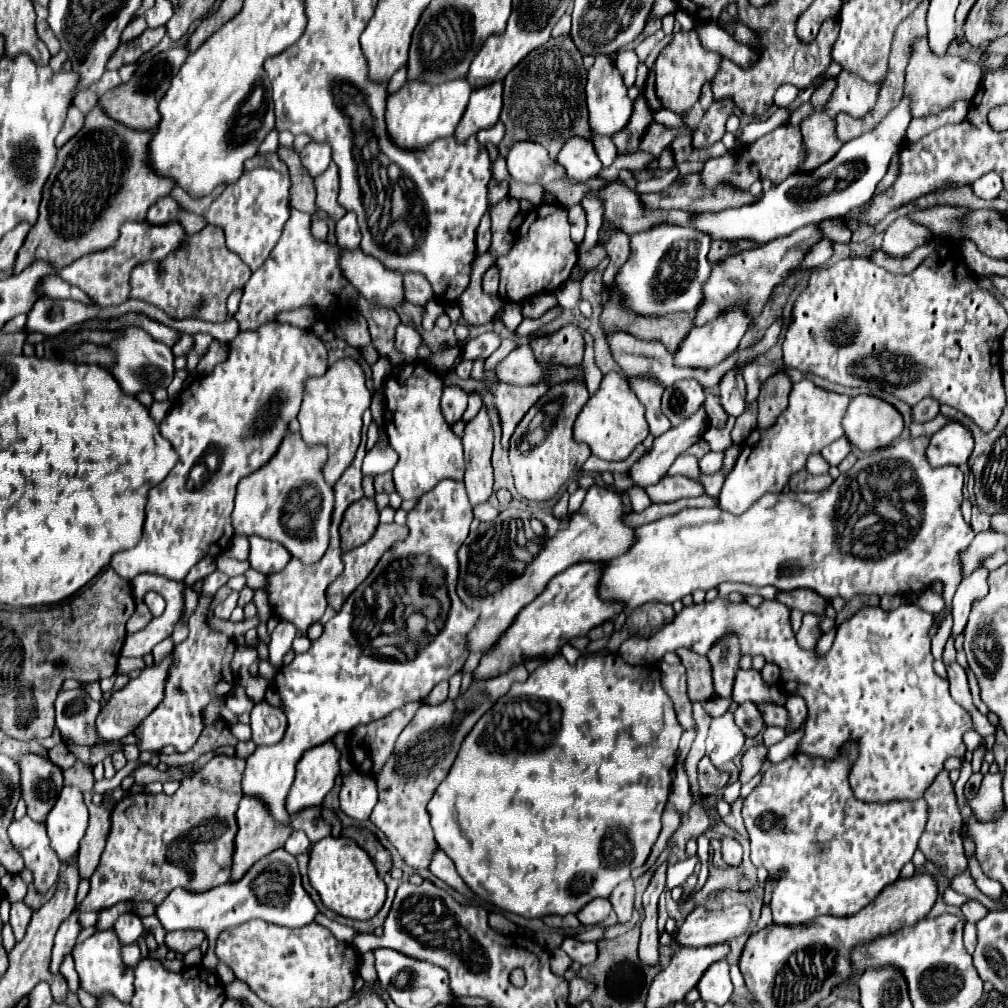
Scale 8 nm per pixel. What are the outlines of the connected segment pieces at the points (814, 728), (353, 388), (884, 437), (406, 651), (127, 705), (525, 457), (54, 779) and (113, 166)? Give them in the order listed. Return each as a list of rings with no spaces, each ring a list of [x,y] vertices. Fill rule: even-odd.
[[[715,598],[713,602],[693,604],[683,608],[671,622],[667,622],[655,636],[644,638],[633,636],[625,640],[619,648],[619,656],[627,664],[648,665],[661,661],[665,652],[675,652],[679,648],[691,648],[697,654],[707,654],[709,648],[727,632],[741,636],[743,654],[757,656],[763,654],[767,662],[775,662],[781,668],[779,686],[787,694],[799,694],[805,698],[809,708],[809,718],[805,726],[805,736],[801,740],[801,750],[809,756],[835,758],[839,748],[847,740],[859,742],[859,760],[851,770],[849,782],[855,796],[863,802],[891,802],[891,800],[917,800],[923,798],[925,790],[931,786],[935,776],[943,770],[943,762],[949,756],[963,758],[965,744],[961,740],[963,732],[971,728],[971,716],[963,710],[949,694],[949,682],[933,672],[931,640],[927,636],[931,628],[931,614],[915,604],[903,604],[897,610],[883,612],[877,608],[863,608],[851,620],[843,622],[837,630],[831,650],[819,658],[815,652],[807,652],[797,646],[795,634],[789,624],[789,608],[777,600],[763,600],[759,608],[747,602],[735,604],[729,600]]]
[[[353,358],[337,360],[323,376],[311,376],[303,386],[303,404],[299,410],[301,436],[307,444],[325,444],[329,448],[329,460],[323,468],[323,476],[327,476],[327,482],[333,486],[355,458],[361,442],[361,416],[371,406],[373,394],[365,386],[365,372],[361,364]]]
[[[861,394],[855,396],[843,418],[845,436],[853,446],[871,452],[889,446],[903,432],[901,412],[883,398]]]
[[[441,480],[431,492],[423,494],[417,506],[407,514],[409,536],[403,542],[393,544],[383,554],[365,582],[325,624],[323,634],[313,642],[311,650],[297,654],[289,666],[277,672],[273,684],[285,706],[283,710],[289,718],[289,726],[279,744],[259,746],[247,758],[241,782],[243,794],[263,802],[265,810],[275,822],[289,824],[285,796],[295,778],[295,764],[309,748],[331,740],[337,732],[349,732],[359,724],[379,720],[387,716],[387,712],[393,712],[411,700],[425,698],[435,684],[449,680],[461,670],[469,654],[465,650],[465,634],[477,620],[477,612],[467,610],[455,592],[459,574],[457,548],[467,538],[471,520],[473,512],[463,482]]]
[[[167,656],[161,664],[153,664],[151,668],[145,668],[141,672],[141,676],[129,680],[129,684],[117,692],[113,692],[113,696],[109,698],[109,702],[105,704],[105,708],[101,708],[99,716],[97,716],[97,722],[95,722],[95,730],[97,730],[97,736],[105,742],[113,742],[113,740],[121,740],[125,738],[127,734],[131,734],[139,722],[151,714],[157,704],[163,700],[163,680],[167,678],[167,664],[169,664],[169,658]]]
[[[555,384],[545,396],[541,396],[529,412],[523,416],[509,440],[509,462],[515,478],[515,488],[521,496],[529,500],[549,500],[559,488],[577,472],[581,472],[585,460],[591,456],[587,444],[573,440],[573,422],[579,414],[579,408],[587,402],[585,384]]]
[[[19,754],[21,798],[27,804],[27,816],[45,822],[63,788],[63,770],[41,754]]]
[[[95,106],[85,116],[83,128],[59,148],[57,164],[43,188],[39,220],[17,252],[13,274],[23,272],[37,260],[45,260],[55,270],[61,270],[85,254],[115,244],[123,222],[145,220],[147,210],[175,186],[173,180],[155,176],[143,164],[147,140],[151,140],[151,132],[123,128]]]

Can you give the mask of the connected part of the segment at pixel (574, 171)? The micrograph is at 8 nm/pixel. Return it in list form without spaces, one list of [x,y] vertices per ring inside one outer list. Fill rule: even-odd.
[[[571,136],[565,140],[557,154],[557,162],[563,164],[567,174],[579,182],[587,182],[601,170],[601,160],[597,158],[593,142],[581,136]]]

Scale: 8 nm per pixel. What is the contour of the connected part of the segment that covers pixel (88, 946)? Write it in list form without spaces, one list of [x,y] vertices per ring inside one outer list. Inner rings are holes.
[[[113,928],[95,932],[91,938],[87,938],[83,944],[77,944],[73,948],[73,958],[75,958],[75,970],[79,972],[81,988],[93,996],[103,996],[111,994],[121,1002],[131,1002],[133,998],[133,968],[123,962],[121,956],[123,944],[119,942],[117,934]]]

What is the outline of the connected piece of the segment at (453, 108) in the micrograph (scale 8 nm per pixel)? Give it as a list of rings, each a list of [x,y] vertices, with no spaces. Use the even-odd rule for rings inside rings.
[[[453,80],[447,84],[423,84],[423,82],[407,82],[399,92],[387,98],[385,108],[385,124],[389,138],[399,148],[413,148],[421,150],[439,138],[453,136],[455,126],[459,124],[467,102],[469,102],[471,88],[467,88],[467,80]]]

